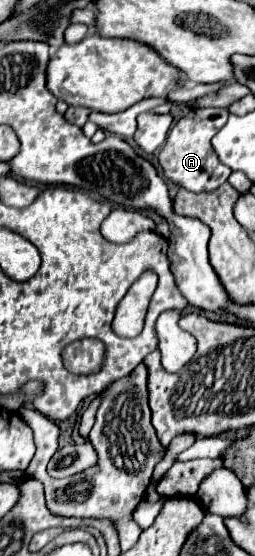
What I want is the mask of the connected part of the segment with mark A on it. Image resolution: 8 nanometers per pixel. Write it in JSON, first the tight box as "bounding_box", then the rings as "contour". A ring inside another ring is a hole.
{"bounding_box":[159,108,231,192],"contour":[[[197,108],[189,110],[187,116],[177,120],[159,154],[159,164],[163,168],[165,178],[191,192],[211,192],[225,184],[231,174],[231,168],[219,162],[217,154],[211,148],[211,138],[215,136],[215,132],[219,132],[219,126],[223,126],[227,118],[227,108]]]}

